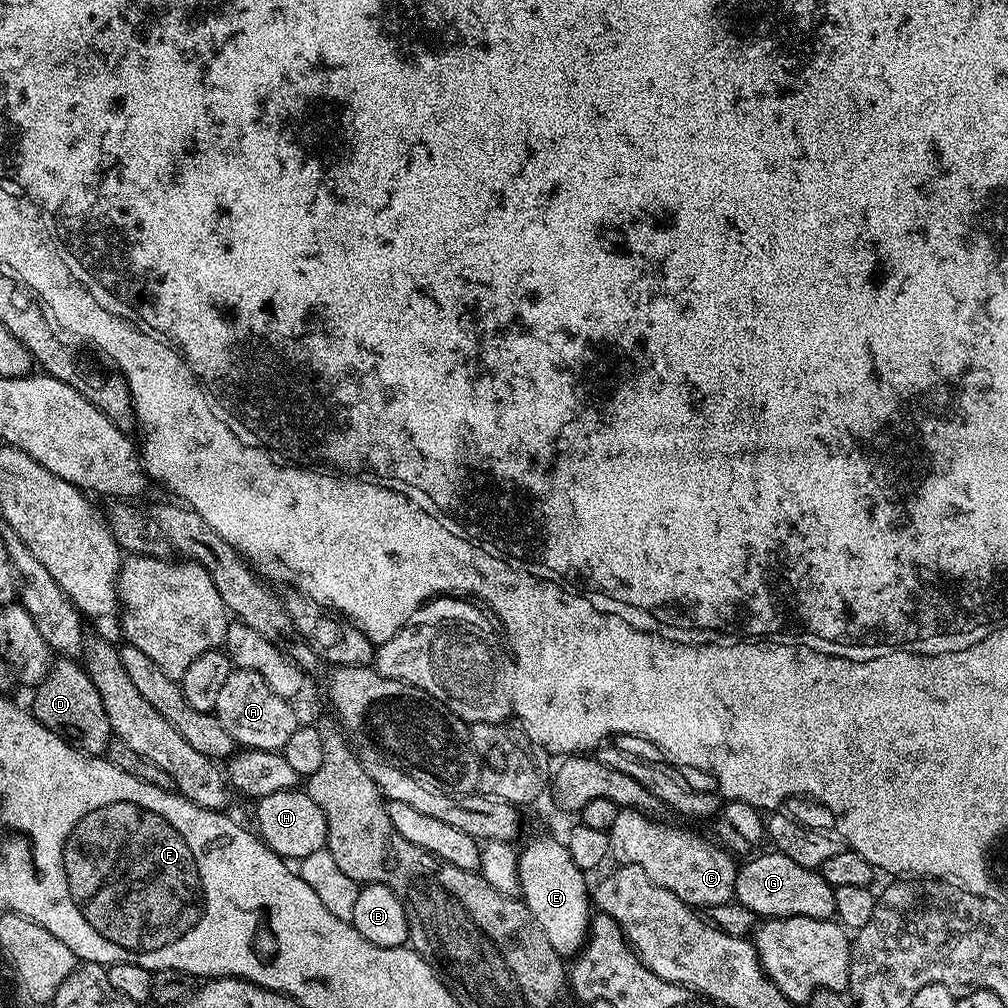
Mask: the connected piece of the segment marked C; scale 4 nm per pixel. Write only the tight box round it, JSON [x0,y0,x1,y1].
[608,808,738,910]

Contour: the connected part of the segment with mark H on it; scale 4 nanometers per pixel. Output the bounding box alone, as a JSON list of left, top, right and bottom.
[255,787,326,862]

